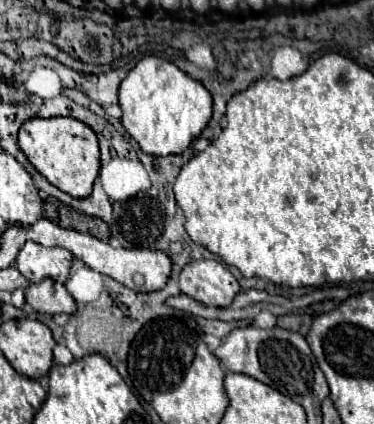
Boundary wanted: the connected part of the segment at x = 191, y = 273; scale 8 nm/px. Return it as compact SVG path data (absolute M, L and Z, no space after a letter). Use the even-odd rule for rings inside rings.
M192 261L180 273L180 291L210 307L228 307L240 291L234 275L218 261Z

